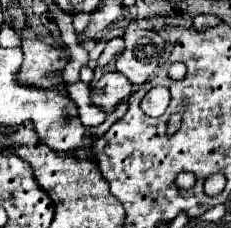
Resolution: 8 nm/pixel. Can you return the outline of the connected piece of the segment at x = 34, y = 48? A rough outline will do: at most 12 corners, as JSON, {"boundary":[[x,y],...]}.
{"boundary":[[22,33],[20,81],[56,87],[46,79],[68,57],[54,45]]}

